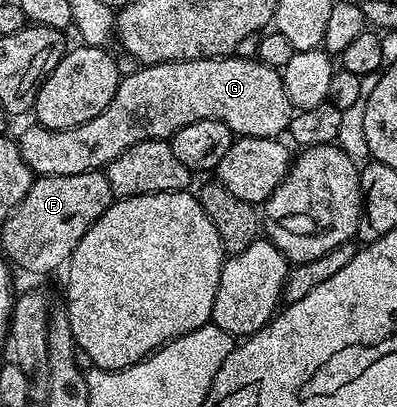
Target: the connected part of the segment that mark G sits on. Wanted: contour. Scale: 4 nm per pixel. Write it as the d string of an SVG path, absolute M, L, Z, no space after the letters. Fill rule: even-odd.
M228 55L192 61L162 61L156 65L144 65L136 70L136 73L131 73L128 77L126 74L120 80L109 107L105 107L101 115L93 115L89 123L68 129L50 129L38 123L31 123L31 126L17 137L17 144L21 157L31 168L32 174L56 177L103 171L109 163L113 163L113 159L117 159L117 155L121 155L121 151L129 151L129 147L137 143L170 139L177 131L181 131L181 127L189 127L189 123L197 123L201 119L225 123L225 127L229 127L232 134L244 137L278 138L288 132L293 106L285 91L282 72L269 67L264 61Z

